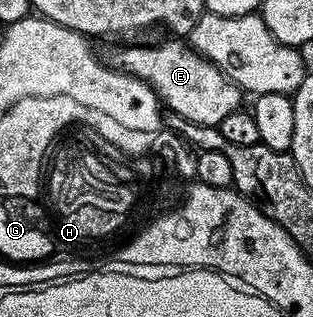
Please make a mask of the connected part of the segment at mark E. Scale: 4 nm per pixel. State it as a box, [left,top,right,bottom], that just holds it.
[118,39,245,126]

